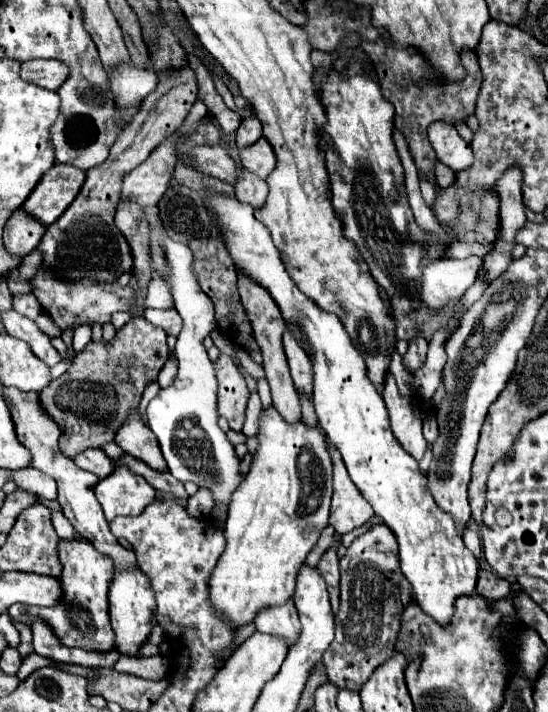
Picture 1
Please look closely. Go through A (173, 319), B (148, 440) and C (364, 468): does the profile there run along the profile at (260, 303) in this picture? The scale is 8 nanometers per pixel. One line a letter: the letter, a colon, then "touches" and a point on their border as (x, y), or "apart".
A: apart
B: apart
C: touches (267, 292)

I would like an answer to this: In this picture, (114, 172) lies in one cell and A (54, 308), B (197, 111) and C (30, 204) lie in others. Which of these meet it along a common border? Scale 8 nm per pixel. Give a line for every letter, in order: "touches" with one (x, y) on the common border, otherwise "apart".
A: touches (76, 281)
B: touches (188, 112)
C: touches (71, 203)

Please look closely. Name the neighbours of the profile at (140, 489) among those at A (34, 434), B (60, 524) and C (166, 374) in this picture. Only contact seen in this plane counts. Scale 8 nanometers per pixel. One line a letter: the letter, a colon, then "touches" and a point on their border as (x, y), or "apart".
A: touches (99, 503)
B: apart
C: apart

